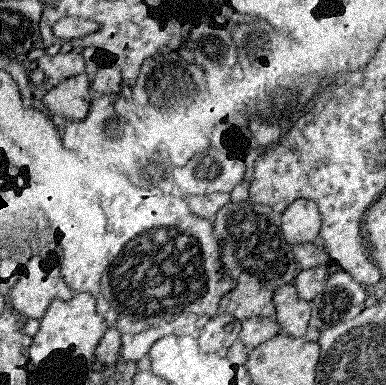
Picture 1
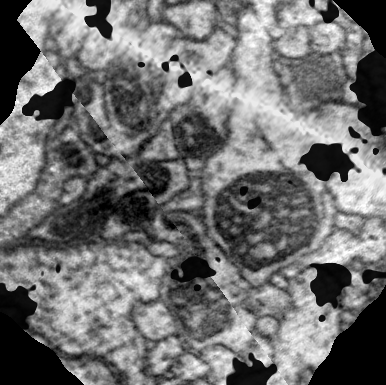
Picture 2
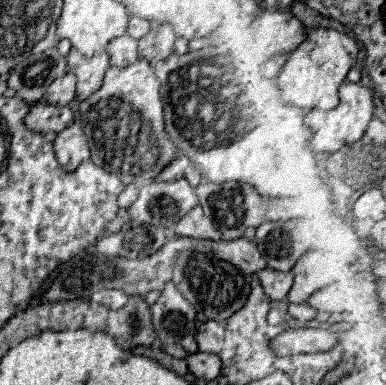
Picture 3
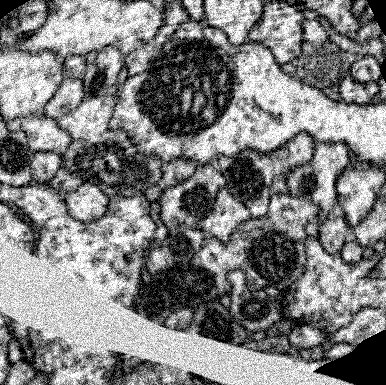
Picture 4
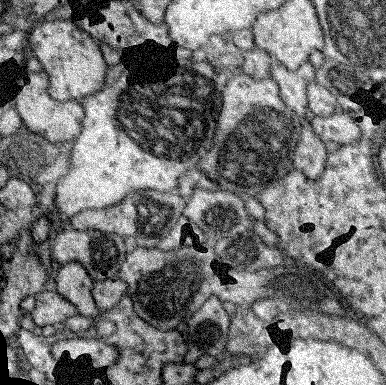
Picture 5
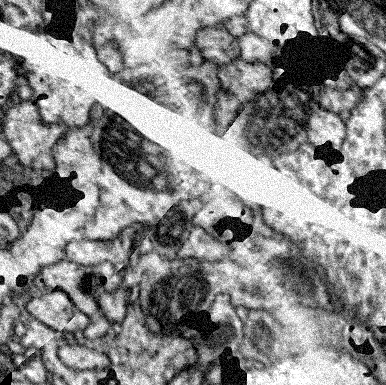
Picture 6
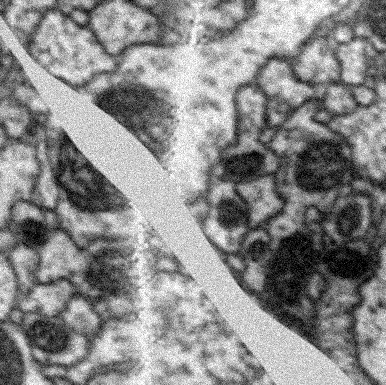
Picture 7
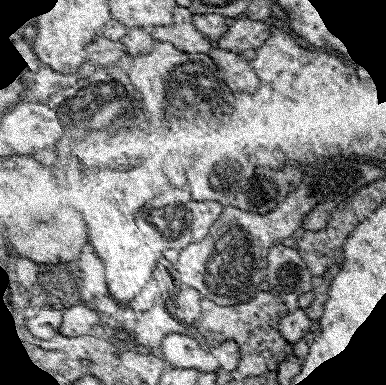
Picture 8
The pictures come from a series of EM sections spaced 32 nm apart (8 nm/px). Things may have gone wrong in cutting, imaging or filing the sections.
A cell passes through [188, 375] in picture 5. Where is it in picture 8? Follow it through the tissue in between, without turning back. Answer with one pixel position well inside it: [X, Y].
[294, 327]

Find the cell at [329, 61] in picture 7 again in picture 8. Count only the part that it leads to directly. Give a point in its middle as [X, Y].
[181, 351]

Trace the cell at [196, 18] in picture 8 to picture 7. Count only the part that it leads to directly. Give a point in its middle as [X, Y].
[78, 316]

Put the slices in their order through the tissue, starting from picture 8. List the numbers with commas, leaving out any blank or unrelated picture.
8, 5, 3, 2, 6, 1, 4, 7

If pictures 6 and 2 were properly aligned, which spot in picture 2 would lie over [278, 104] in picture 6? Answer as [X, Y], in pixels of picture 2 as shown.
[204, 301]

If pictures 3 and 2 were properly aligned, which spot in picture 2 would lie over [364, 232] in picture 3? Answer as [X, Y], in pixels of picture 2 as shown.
[272, 29]

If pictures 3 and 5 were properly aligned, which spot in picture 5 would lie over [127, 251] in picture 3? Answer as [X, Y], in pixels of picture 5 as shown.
[254, 262]

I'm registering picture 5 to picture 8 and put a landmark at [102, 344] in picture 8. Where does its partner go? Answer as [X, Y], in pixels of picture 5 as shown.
[19, 227]

